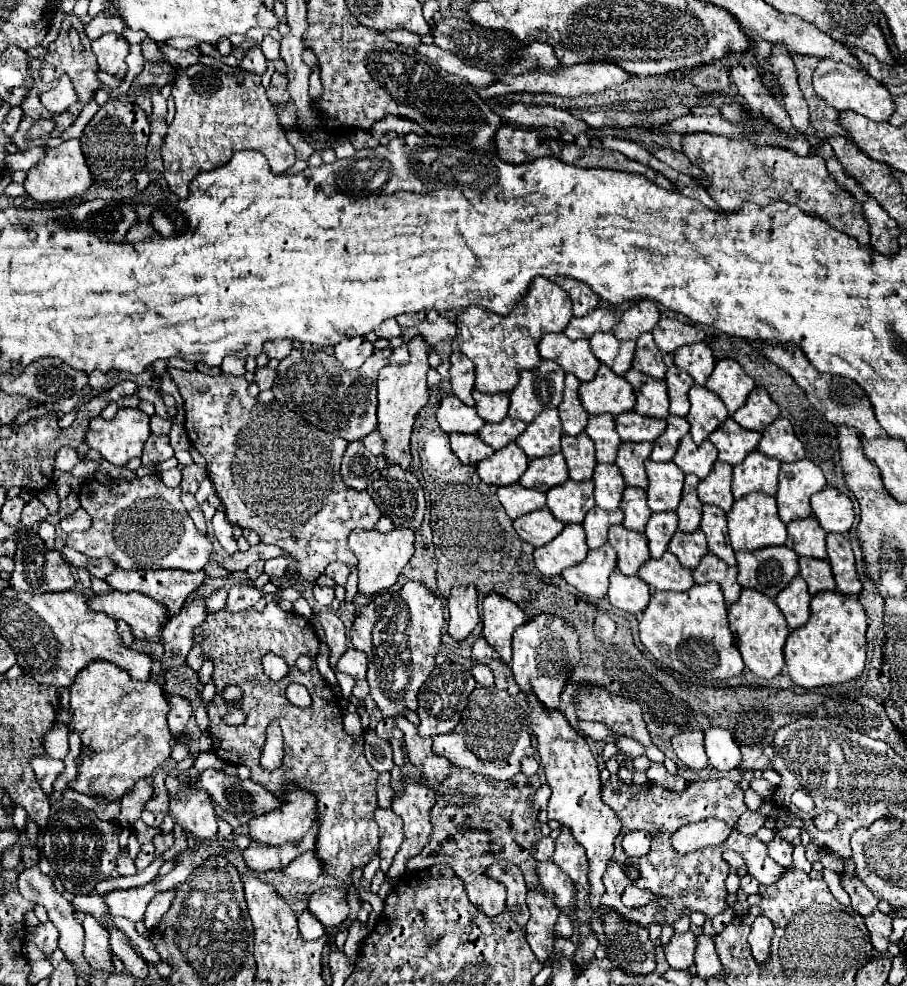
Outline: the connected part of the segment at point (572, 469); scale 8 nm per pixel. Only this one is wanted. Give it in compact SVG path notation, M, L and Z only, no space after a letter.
M581 433L577 437L563 435L561 451L563 451L563 457L569 467L569 477L573 481L589 481L593 475L593 469L597 465L595 445L589 439L589 435L587 433Z

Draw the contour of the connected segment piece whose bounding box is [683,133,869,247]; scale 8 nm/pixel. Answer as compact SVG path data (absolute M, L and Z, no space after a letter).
M715 133L683 135L683 153L689 157L689 161L693 161L693 165L697 165L705 173L705 181L697 183L707 189L707 193L717 201L723 211L735 211L739 209L741 201L747 199L759 205L781 199L855 237L863 247L869 247L869 225L863 217L861 205L831 179L825 169L823 157L799 157L793 151L781 147L753 145L749 143L749 139L727 139Z

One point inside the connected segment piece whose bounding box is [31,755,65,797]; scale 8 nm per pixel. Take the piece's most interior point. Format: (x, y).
(47, 769)

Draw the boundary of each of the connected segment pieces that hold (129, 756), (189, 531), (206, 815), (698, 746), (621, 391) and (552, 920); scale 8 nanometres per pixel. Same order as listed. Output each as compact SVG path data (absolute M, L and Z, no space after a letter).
M109 661L89 663L81 673L77 673L71 685L71 711L73 721L69 723L69 729L79 731L83 745L95 753L81 755L83 763L77 771L77 779L69 783L69 787L79 793L99 793L109 799L121 799L127 791L133 789L137 779L151 777L171 753L171 733L167 725L169 701L161 689L161 683L151 677L149 681L133 681L129 679L129 673L117 669Z
M147 475L141 479L113 479L113 485L107 487L97 479L89 479L81 485L79 501L81 507L91 515L91 529L85 533L71 533L67 545L87 557L109 557L121 569L185 569L201 571L213 553L213 543L207 533L197 531L189 511L183 507L179 487L167 487L161 477Z
M167 777L169 811L173 819L191 835L205 839L217 833L215 807L205 791L193 791L187 783L179 783L177 777Z
M689 731L679 733L671 739L673 751L677 753L679 761L683 761L691 769L705 769L707 757L705 757L705 745L703 745L703 731Z
M601 365L593 381L581 383L579 397L589 415L611 413L615 417L631 411L635 405L633 387L623 377L615 375L607 365Z
M543 889L527 891L527 907L531 913L525 927L527 943L537 959L545 963L553 949L553 929L561 909L555 905L555 897L551 893L543 893Z

